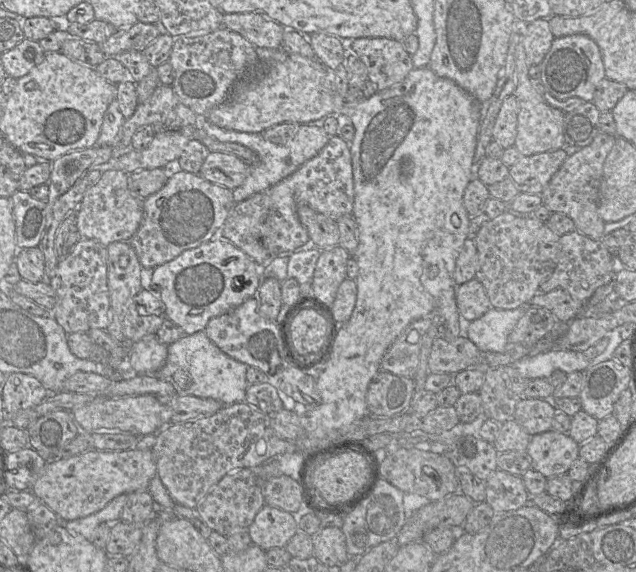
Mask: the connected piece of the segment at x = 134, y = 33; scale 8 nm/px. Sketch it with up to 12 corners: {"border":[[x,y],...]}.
{"border":[[137,21],[98,44],[107,57],[143,51],[161,32]]}

